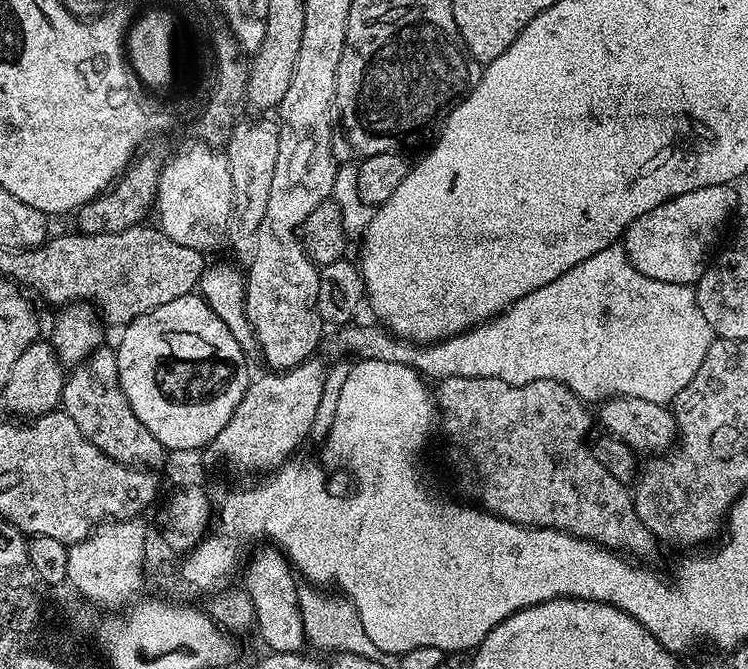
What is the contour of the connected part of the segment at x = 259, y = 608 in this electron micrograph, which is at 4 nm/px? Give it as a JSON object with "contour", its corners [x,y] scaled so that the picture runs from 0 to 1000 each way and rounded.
{"contour":[[[354,819],[358,821],[348,824],[337,837],[334,834],[330,839],[326,852],[329,861],[324,868],[332,892],[340,900],[342,943],[362,976],[402,976],[409,958],[408,937],[404,936],[401,879],[396,876],[397,862],[384,833],[372,819]]]}

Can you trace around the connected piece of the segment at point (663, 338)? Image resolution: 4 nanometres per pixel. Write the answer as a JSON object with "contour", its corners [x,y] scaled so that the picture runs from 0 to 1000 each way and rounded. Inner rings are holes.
{"contour":[[[828,363],[799,374],[783,392],[762,398],[757,410],[719,428],[714,439],[703,439],[687,457],[678,460],[659,478],[627,490],[582,514],[553,514],[535,502],[525,502],[516,490],[497,484],[471,481],[451,489],[444,498],[444,520],[461,526],[469,535],[504,538],[505,541],[532,541],[548,547],[568,565],[579,562],[583,571],[595,562],[612,565],[666,565],[683,574],[707,574],[721,568],[751,571],[758,580],[782,601],[806,601],[821,592],[864,595],[864,601],[892,605],[933,559],[944,523],[949,523],[952,489],[944,481],[939,463],[933,463],[930,433],[924,425],[880,422],[864,416],[840,390]]]}

